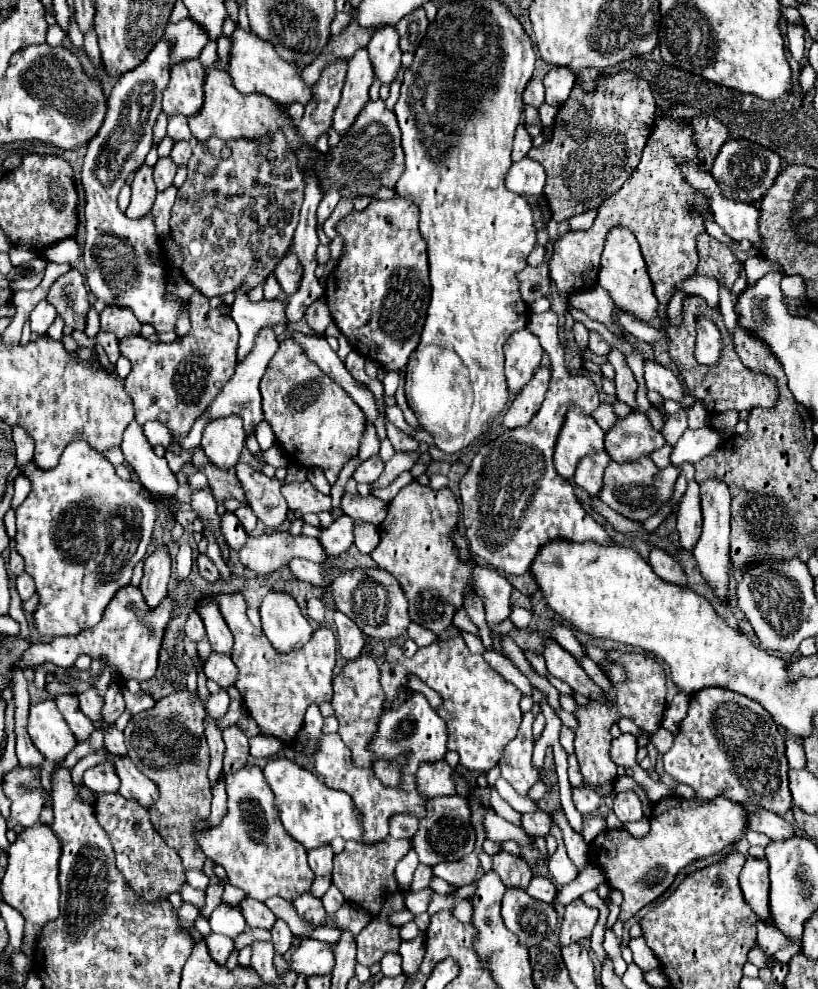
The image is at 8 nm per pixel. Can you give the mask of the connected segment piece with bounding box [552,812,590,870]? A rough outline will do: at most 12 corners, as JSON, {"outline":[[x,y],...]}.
{"outline":[[562,812],[552,814],[564,834],[568,858],[578,870],[588,866],[588,844]]}

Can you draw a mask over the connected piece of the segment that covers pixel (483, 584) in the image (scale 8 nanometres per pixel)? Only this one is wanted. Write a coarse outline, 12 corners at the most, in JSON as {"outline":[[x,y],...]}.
{"outline":[[474,568],[474,592],[486,608],[494,650],[504,656],[494,626],[510,616],[512,584],[494,568]]}

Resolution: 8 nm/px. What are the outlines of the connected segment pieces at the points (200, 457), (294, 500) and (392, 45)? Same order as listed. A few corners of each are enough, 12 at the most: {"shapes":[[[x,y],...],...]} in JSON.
{"shapes":[[[196,448],[192,464],[206,474],[218,502],[234,498],[248,506],[236,470],[218,470]],[[310,482],[282,484],[290,510],[332,512],[332,498]],[[380,26],[368,44],[376,78],[390,84],[402,56],[396,26]]]}

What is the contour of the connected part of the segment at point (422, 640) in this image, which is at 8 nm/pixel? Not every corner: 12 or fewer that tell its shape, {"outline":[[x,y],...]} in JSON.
{"outline":[[408,626],[408,636],[422,648],[440,640],[432,630]]}

